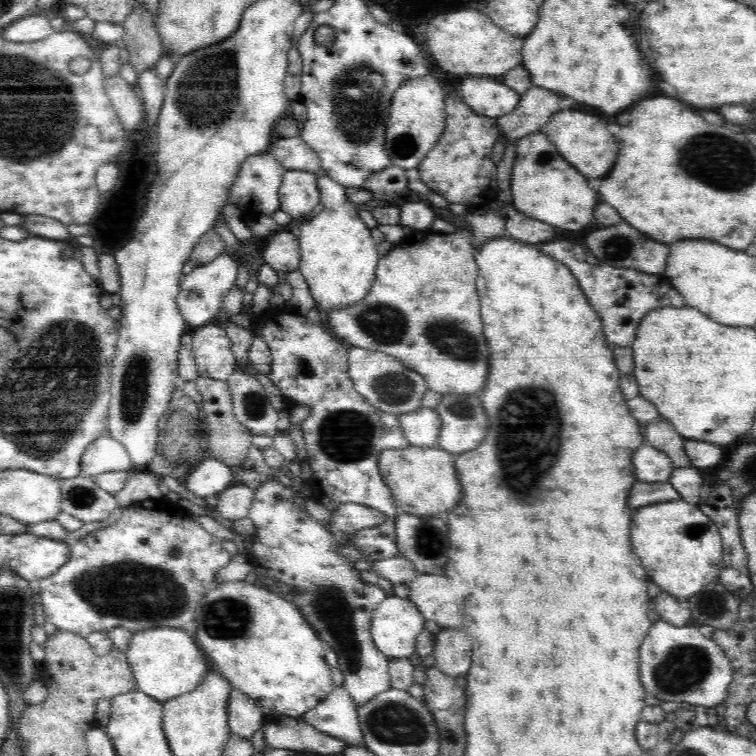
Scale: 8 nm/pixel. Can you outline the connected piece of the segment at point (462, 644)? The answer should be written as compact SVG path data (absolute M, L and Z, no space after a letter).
M442 630L438 636L435 636L435 647L433 656L435 658L434 666L438 667L444 674L457 677L464 674L470 668L470 656L472 648L466 642L466 634L458 630Z

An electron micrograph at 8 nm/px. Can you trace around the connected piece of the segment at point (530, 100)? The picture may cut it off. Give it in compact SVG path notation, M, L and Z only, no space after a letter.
M530 88L522 94L518 106L508 114L496 118L498 130L507 138L507 146L524 138L530 132L538 132L552 114L560 110L562 98L544 88Z

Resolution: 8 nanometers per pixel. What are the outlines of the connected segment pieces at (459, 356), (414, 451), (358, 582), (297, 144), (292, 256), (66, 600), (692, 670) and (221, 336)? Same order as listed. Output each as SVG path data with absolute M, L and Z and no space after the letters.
M432 228L416 230L410 232L403 241L394 245L386 256L378 260L374 282L370 286L370 292L364 296L362 302L348 306L344 310L332 310L326 314L327 328L334 336L351 347L359 347L367 350L374 350L378 353L388 354L388 356L398 359L403 366L414 370L420 374L430 390L438 394L480 394L486 385L488 376L488 346L486 338L482 334L482 320L480 320L480 304L478 304L478 294L476 294L476 276L478 276L478 266L474 262L474 247L472 247L472 232L468 230L457 230L455 233L442 233Z
M412 446L402 448L402 450L386 449L379 456L379 473L383 482L392 493L393 500L399 514L415 514L416 516L444 516L462 498L462 488L458 482L458 476L454 468L455 455L447 450L438 447Z
M274 475L254 492L248 518L255 526L252 546L244 552L246 560L260 582L286 584L293 590L292 602L316 634L336 652L343 674L343 687L357 705L391 687L390 657L380 652L371 635L374 609L386 598L379 585L363 582L360 571L338 552L345 544L338 543L332 531L314 519L304 508L294 505L291 488L283 486Z
M276 137L267 151L274 155L287 170L320 172L320 157L314 153L304 139L298 137Z
M293 228L279 229L274 233L262 253L264 262L277 272L292 272L299 268L301 252L299 237Z
M165 497L147 499L122 509L120 518L113 525L87 534L70 547L68 562L54 574L36 582L36 587L41 597L45 622L84 638L90 633L110 631L104 626L114 626L112 620L126 620L132 624L140 622L142 628L126 628L132 634L160 626L183 628L184 624L195 620L198 602L214 585L216 572L232 560L220 539L188 517L188 512L179 504Z
M657 621L643 638L639 651L639 675L643 687L647 694L658 700L716 706L726 698L733 679L730 659L722 647L703 636L698 627Z
M211 323L197 327L192 335L192 349L196 358L198 377L228 381L237 370L232 353L232 342L221 324Z

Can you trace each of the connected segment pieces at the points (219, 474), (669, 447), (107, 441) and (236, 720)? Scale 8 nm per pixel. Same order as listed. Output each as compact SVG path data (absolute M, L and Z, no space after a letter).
M207 455L192 468L186 478L185 487L203 499L212 494L219 494L235 484L235 469Z
M661 416L644 426L643 439L646 444L669 456L674 469L692 467L692 460L684 450L686 439L680 436L674 427Z
M109 433L96 438L81 458L80 476L98 476L114 470L131 470L130 455Z
M237 688L230 690L228 698L228 724L232 733L251 740L252 734L266 722L266 714L249 697Z

